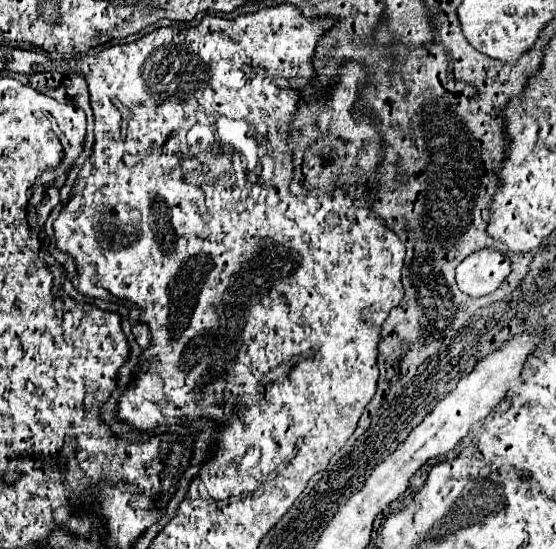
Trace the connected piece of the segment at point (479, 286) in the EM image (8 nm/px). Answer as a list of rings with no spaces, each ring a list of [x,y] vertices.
[[[478,250],[456,266],[456,284],[468,296],[486,296],[510,274],[510,260],[496,250]]]

